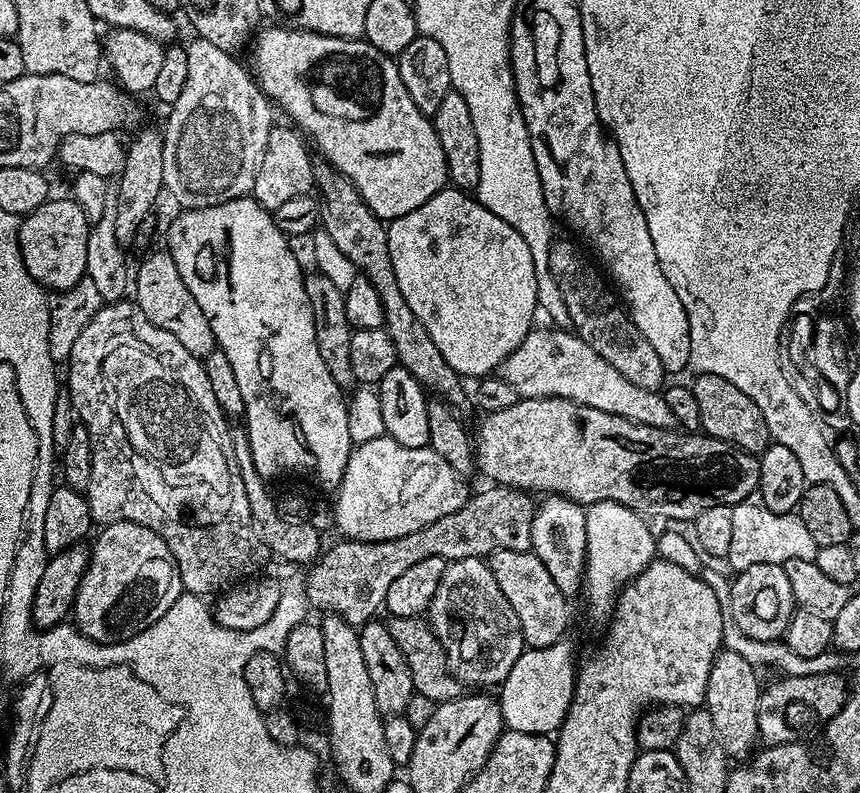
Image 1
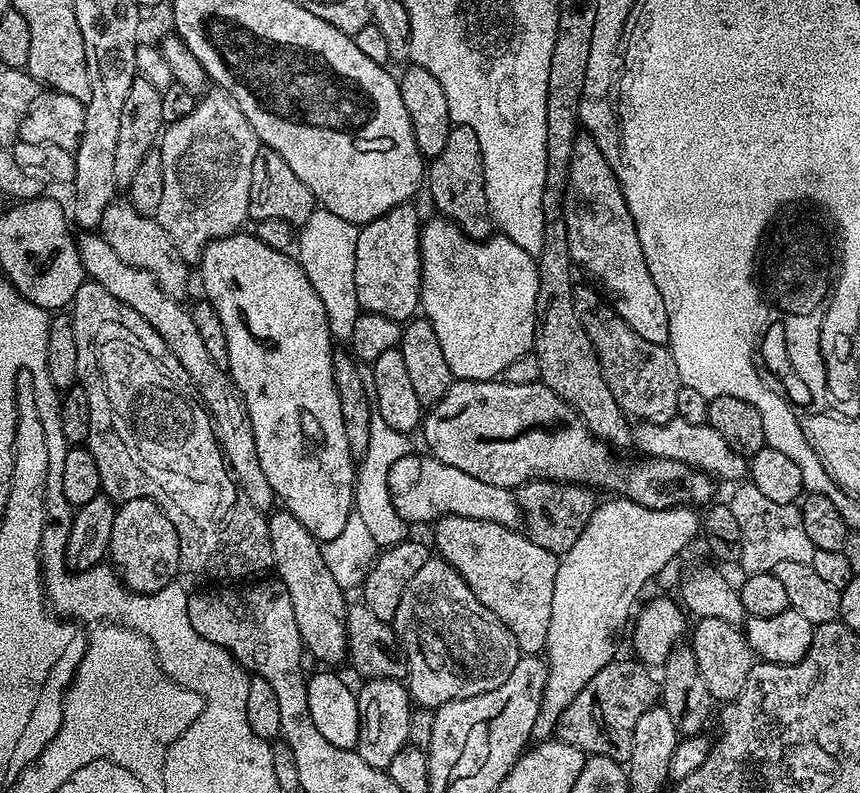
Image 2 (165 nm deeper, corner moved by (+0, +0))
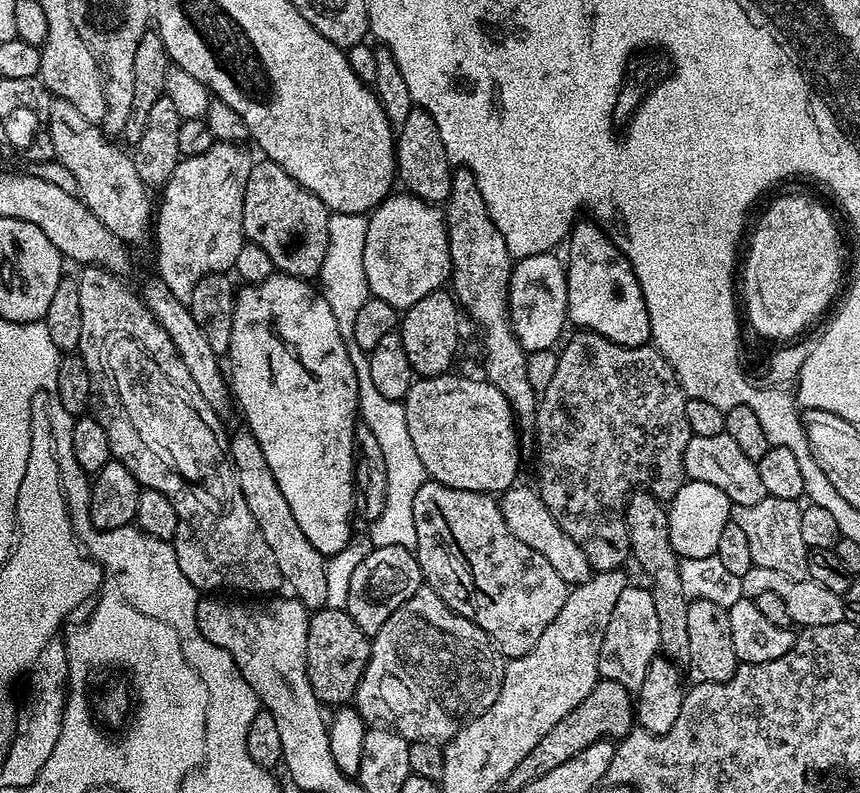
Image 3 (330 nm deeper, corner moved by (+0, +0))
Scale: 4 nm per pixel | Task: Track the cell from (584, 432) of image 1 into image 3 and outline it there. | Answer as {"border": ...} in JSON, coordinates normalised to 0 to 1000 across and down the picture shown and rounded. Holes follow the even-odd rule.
{"border":[[[494,474],[480,478],[467,511],[472,537],[481,567],[491,580],[499,607],[523,613],[528,618],[585,623],[601,609],[600,594],[605,590],[605,560],[600,556],[602,531],[591,503],[566,478],[548,479],[544,474]]]}

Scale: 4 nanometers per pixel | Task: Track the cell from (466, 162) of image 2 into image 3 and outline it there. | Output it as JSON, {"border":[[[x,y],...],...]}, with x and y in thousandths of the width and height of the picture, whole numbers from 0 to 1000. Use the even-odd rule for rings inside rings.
{"border":[[[535,209],[527,216],[526,233],[520,252],[514,259],[516,289],[521,293],[521,309],[526,327],[523,363],[536,390],[549,397],[563,427],[563,469],[569,484],[574,485],[591,503],[606,541],[617,541],[621,535],[626,496],[613,480],[613,451],[592,404],[591,362],[594,358],[597,325],[588,315],[588,300],[579,295],[579,285],[560,255],[551,219]]]}

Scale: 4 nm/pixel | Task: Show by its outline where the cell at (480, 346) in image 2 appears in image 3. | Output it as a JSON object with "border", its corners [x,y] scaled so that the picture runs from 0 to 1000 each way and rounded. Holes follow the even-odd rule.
{"border":[[[643,319],[617,322],[616,325],[601,328],[597,332],[594,358],[591,362],[592,404],[605,435],[610,444],[642,439],[651,424],[656,409],[659,405],[660,386],[660,354],[659,342],[655,329],[645,324]]]}

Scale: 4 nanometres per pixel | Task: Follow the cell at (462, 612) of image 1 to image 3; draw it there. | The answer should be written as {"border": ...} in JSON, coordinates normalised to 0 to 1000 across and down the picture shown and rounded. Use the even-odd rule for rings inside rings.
{"border":[[[490,744],[480,749],[471,762],[463,764],[463,769],[458,769],[458,774],[453,774],[453,779],[449,779],[449,784],[437,796],[437,801],[431,803],[430,821],[427,823],[427,837],[423,841],[419,864],[414,866],[412,888],[419,903],[423,905],[428,905],[431,898],[448,898],[458,912],[466,913],[476,923],[473,927],[479,933],[520,936],[528,931],[528,926],[533,926],[535,918],[547,912],[551,905],[559,903],[570,890],[574,890],[574,885],[579,880],[579,870],[584,870],[586,840],[587,834],[581,823],[577,821],[576,812],[572,811],[571,805],[559,792],[542,789],[540,778],[531,777],[530,773],[523,770],[519,764],[519,759],[514,759],[514,754],[508,747]]]}

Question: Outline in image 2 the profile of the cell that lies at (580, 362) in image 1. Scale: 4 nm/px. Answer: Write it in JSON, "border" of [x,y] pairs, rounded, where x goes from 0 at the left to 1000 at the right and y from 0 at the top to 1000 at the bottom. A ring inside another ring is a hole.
{"border":[[[790,527],[778,530],[776,535],[744,532],[735,540],[735,554],[738,564],[742,562],[749,569],[750,576],[779,578],[784,583],[793,583],[803,590],[813,590],[815,595],[820,595],[834,607],[860,608],[872,595],[871,581],[864,575],[857,575],[853,567],[849,567],[840,547],[835,547],[835,542],[830,542],[824,535],[808,535]]]}

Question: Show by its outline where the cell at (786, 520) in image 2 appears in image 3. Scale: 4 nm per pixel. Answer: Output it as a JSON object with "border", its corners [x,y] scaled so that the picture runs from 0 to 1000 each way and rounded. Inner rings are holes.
{"border":[[[890,623],[886,633],[877,638],[855,638],[850,654],[867,672],[872,689],[872,704],[878,714],[891,714],[891,719],[905,719],[924,731],[940,725],[940,699],[942,692],[933,683],[931,637],[923,631],[900,628]]]}

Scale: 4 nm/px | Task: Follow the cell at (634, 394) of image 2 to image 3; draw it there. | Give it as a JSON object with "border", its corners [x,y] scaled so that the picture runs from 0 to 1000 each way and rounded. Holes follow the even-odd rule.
{"border":[[[674,416],[669,420],[671,424],[665,424],[660,429],[660,435],[656,440],[650,440],[650,449],[648,451],[648,467],[644,470],[644,477],[640,480],[640,487],[635,489],[633,496],[627,501],[623,522],[621,526],[621,546],[623,545],[623,607],[621,607],[622,614],[626,617],[630,633],[635,636],[635,643],[640,643],[640,648],[644,648],[644,658],[649,658],[649,663],[667,681],[673,689],[677,699],[684,705],[684,711],[688,716],[690,721],[703,721],[705,719],[714,719],[722,715],[727,709],[726,705],[731,705],[733,692],[730,689],[730,670],[728,668],[728,658],[726,657],[726,644],[730,637],[730,627],[735,624],[736,619],[748,613],[753,618],[764,618],[763,615],[777,615],[777,618],[785,618],[791,615],[798,607],[795,599],[795,574],[798,573],[798,557],[802,557],[802,552],[806,550],[802,542],[802,532],[798,532],[798,507],[801,501],[797,499],[795,489],[788,482],[786,475],[786,468],[781,465],[774,456],[774,451],[766,444],[760,436],[750,436],[748,439],[734,439],[733,436],[723,436],[722,434],[715,434],[709,431],[705,426],[700,426],[694,419],[686,419],[683,416]]]}

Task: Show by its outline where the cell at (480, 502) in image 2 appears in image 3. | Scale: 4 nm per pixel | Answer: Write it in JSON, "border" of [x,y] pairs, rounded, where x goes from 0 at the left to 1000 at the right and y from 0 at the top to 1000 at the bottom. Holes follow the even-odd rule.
{"border":[[[608,608],[601,609],[580,627],[579,634],[593,673],[598,673],[598,678],[602,678],[602,683],[609,683],[612,689],[616,689],[616,694],[630,699],[635,704],[635,709],[640,709],[640,714],[644,714],[644,719],[649,719],[649,729],[653,729],[663,739],[684,731],[690,723],[684,705],[679,702],[667,681],[649,663],[649,658],[644,658],[644,648],[640,648],[640,643],[635,643],[635,636],[630,633],[627,619],[622,614],[613,615]]]}

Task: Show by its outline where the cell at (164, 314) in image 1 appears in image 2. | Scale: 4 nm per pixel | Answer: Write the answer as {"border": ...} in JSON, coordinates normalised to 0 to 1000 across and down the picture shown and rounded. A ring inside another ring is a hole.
{"border":[[[133,255],[123,270],[119,270],[115,289],[121,303],[133,310],[133,320],[137,320],[142,330],[176,343],[194,373],[213,375],[213,368],[219,363],[221,334],[212,325],[212,320],[207,320],[202,305],[180,275],[160,270],[160,265],[156,265],[148,255]]]}

